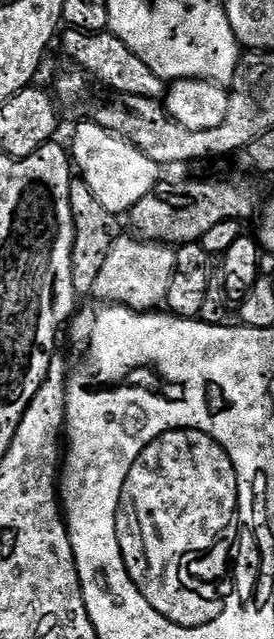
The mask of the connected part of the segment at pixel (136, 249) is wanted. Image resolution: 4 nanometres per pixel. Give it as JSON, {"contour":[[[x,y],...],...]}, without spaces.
{"contour":[[[121,236],[109,250],[109,256],[97,276],[97,284],[93,284],[90,293],[99,297],[103,304],[114,304],[116,306],[128,306],[131,310],[140,312],[155,312],[167,301],[169,284],[175,275],[175,250],[166,244],[157,242],[145,242],[138,236]]]}

